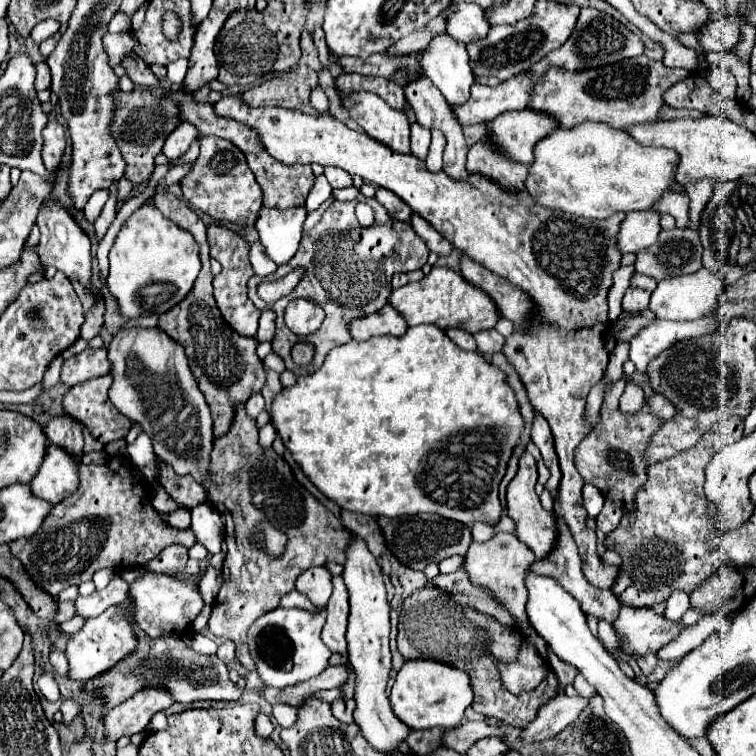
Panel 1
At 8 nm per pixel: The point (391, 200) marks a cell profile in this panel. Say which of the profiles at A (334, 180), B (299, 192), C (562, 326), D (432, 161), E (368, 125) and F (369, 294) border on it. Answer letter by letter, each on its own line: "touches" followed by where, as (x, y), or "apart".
A: apart
B: apart
C: touches (398, 197)
D: apart
E: apart
F: touches (388, 213)

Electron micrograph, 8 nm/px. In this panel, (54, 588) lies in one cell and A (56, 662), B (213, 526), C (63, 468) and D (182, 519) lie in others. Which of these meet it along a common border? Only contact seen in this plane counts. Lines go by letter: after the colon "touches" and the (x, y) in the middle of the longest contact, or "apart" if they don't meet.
A: apart
B: touches (194, 534)
C: touches (75, 490)
D: touches (169, 526)

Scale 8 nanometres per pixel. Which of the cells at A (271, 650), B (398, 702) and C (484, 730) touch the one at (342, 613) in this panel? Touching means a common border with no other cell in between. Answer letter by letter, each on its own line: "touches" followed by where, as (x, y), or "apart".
A: touches (321, 634)
B: apart
C: apart

